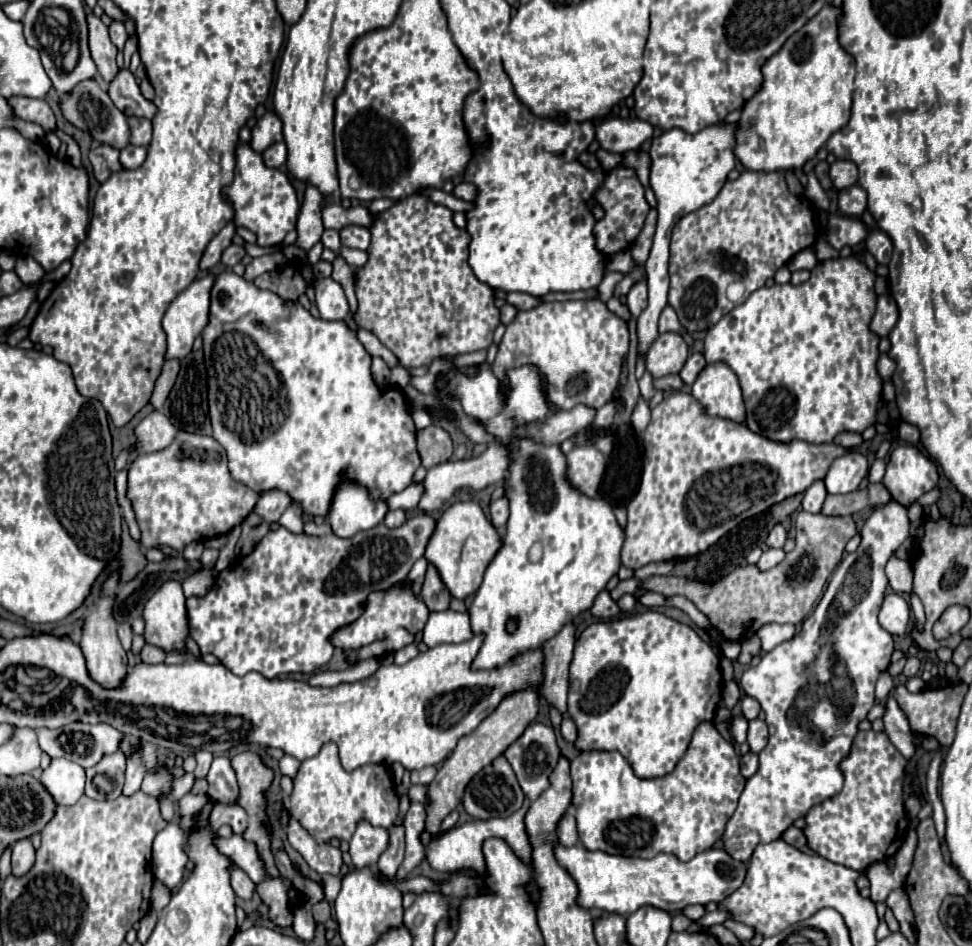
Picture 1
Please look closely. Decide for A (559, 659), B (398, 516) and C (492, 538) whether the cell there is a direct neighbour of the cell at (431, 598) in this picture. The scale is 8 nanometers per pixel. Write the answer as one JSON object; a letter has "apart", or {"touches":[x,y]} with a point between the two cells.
{"A":"apart","B":"apart","C":{"touches":[440,577]}}

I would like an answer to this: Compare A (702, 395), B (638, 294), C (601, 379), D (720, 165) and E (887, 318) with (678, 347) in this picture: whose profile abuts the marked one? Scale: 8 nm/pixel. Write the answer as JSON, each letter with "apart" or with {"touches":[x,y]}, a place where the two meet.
{"A":"apart","B":"apart","C":"apart","D":{"touches":[650,344]},"E":"apart"}

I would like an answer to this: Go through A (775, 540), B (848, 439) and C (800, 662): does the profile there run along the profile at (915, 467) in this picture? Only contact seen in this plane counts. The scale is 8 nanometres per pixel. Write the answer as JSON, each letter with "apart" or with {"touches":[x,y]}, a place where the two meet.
{"A":"apart","B":"apart","C":{"touches":[899,503]}}

